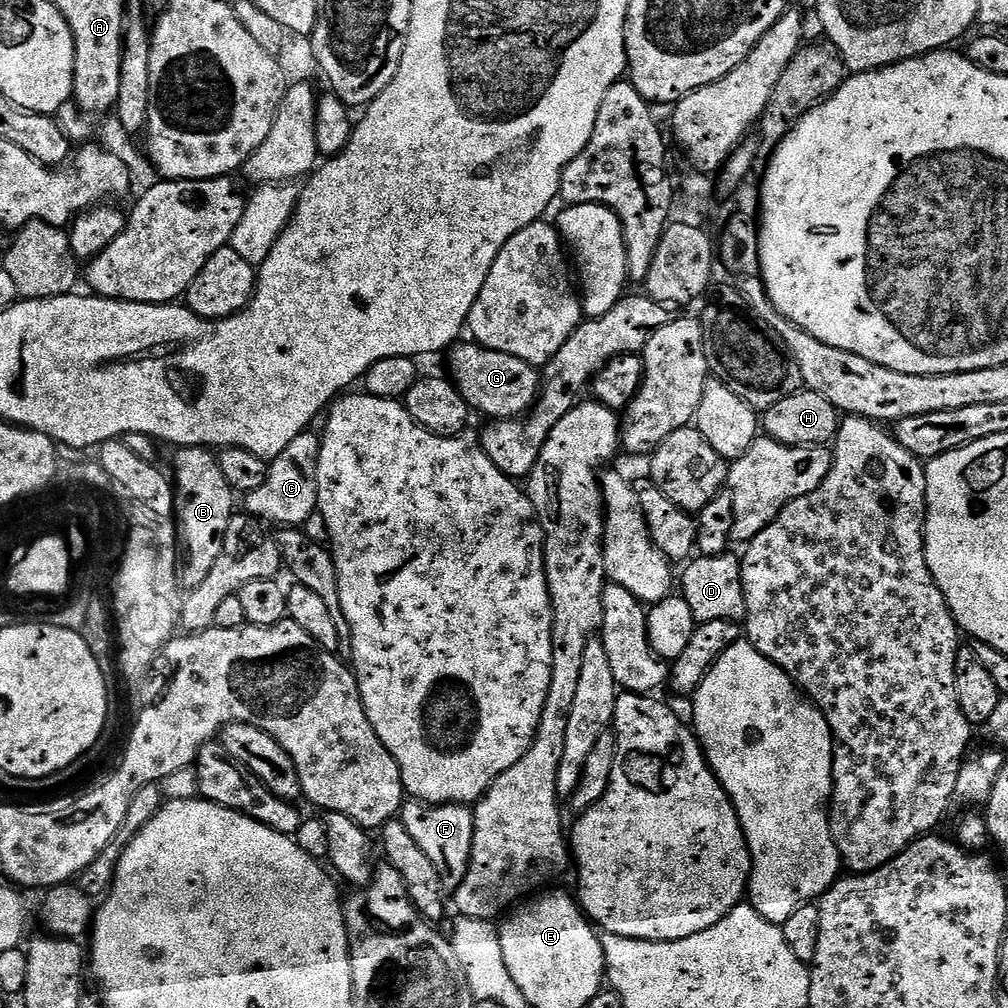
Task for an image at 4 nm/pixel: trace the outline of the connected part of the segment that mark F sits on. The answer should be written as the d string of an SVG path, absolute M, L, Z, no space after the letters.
M409 799L400 809L398 819L410 830L426 858L430 858L445 893L455 894L458 886L462 886L462 878L466 878L472 857L473 809L467 804L425 804L422 800Z

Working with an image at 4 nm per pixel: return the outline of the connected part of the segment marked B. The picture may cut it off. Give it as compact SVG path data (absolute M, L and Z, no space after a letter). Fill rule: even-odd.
M201 446L177 447L175 452L176 457L172 460L173 466L176 467L174 523L178 533L178 544L182 549L182 567L179 569L178 579L185 589L191 590L206 582L214 562L218 562L222 554L224 535L234 515L234 493L222 475L215 451Z

